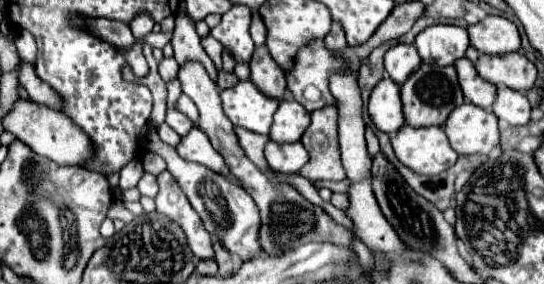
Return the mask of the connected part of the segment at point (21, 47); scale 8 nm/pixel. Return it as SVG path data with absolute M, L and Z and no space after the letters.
M20 32L20 34L18 34L18 38L16 38L16 48L18 48L20 58L22 58L24 62L28 62L30 66L34 66L38 48L36 48L36 42L34 42L34 38L32 38L30 32Z

